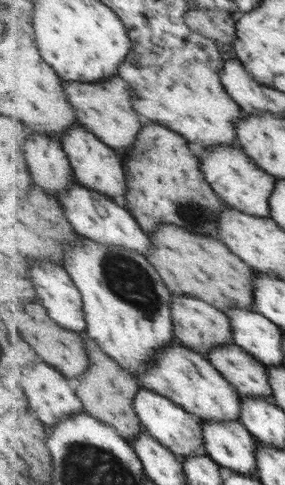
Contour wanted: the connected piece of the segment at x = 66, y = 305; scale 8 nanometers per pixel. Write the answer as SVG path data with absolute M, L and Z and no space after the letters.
M38 261L32 265L32 277L38 285L38 295L42 297L40 303L46 305L50 317L64 329L86 331L85 301L65 266L60 262Z

